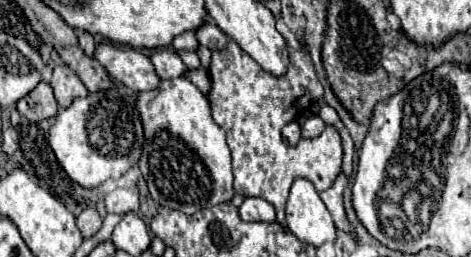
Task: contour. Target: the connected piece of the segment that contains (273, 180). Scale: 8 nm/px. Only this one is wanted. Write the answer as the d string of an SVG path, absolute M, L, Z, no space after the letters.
M229 41L225 49L221 51L213 51L211 57L211 65L209 65L209 79L211 79L211 89L207 93L207 101L211 105L213 111L213 119L217 125L221 125L221 129L227 133L227 145L231 149L231 157L233 157L233 175L235 175L235 193L243 195L243 197L261 197L265 201L269 201L275 207L277 213L277 223L285 225L285 201L289 195L289 187L297 177L305 177L309 179L317 193L329 189L335 181L335 177L341 171L341 157L343 157L343 147L341 147L341 139L337 129L327 127L319 137L313 139L301 139L295 147L287 145L281 137L281 129L283 125L294 120L299 114L293 114L293 105L299 105L301 97L308 102L317 101L323 97L324 89L313 61L309 59L309 51L305 51L305 47L289 47L289 67L287 73L281 77L275 77L267 71L263 71L259 67L257 61L253 61L235 41Z

